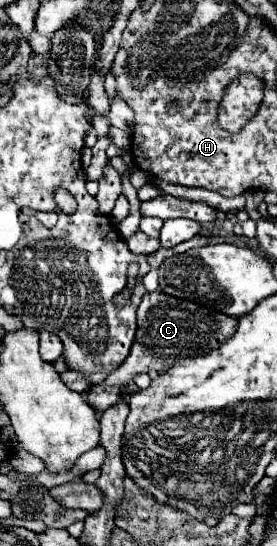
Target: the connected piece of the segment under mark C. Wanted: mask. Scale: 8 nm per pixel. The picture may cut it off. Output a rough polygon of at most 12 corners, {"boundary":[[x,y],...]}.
{"boundary":[[146,293],[130,355],[86,401],[100,413],[136,375],[166,373],[234,335],[238,317]]}

